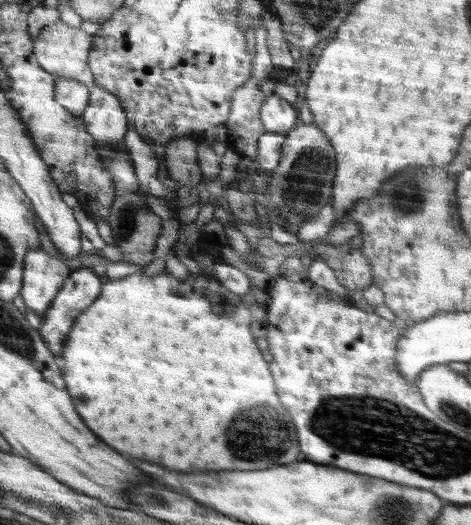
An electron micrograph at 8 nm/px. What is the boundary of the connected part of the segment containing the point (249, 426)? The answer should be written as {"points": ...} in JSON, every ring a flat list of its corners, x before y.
{"points":[[138,272,120,279,109,280,102,284,101,294,97,299,77,316,72,331,68,335,68,341,65,343,65,350,61,353,65,361,65,379,69,379,69,391,73,391,73,403,77,413,83,417,85,425,97,437,101,437,107,445,111,445,119,453,127,453,129,457,135,457,135,459,153,461,173,471,262,470,299,461,299,455,303,454,299,451,295,424,275,392,275,382,269,364,263,358,263,353,259,350,251,332,252,320,249,305,211,274,190,275,187,279,179,281,168,273,147,276]]}

